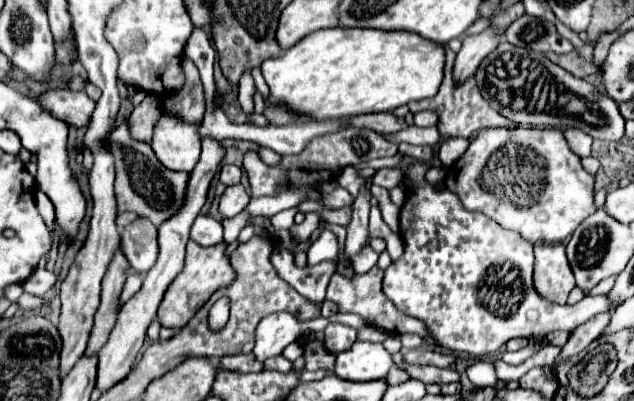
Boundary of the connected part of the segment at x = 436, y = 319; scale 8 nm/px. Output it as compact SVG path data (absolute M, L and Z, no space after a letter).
M412 161L404 173L410 179L406 201L400 209L400 237L404 241L402 257L384 271L382 291L396 305L400 313L420 319L426 325L428 335L442 349L454 353L470 353L474 357L500 351L500 347L514 337L544 337L552 331L572 331L598 313L612 313L618 303L608 295L588 295L576 305L556 305L544 299L532 283L534 253L532 243L518 233L500 227L496 221L478 211L468 211L456 193L438 189L426 181L430 165Z

